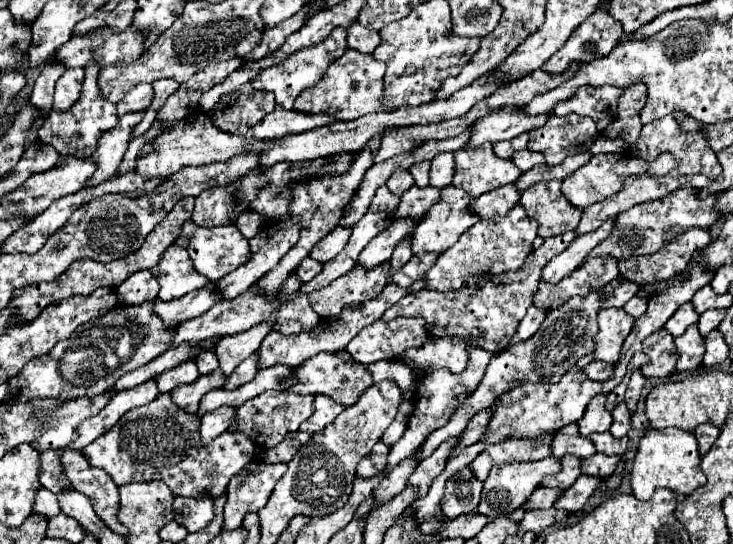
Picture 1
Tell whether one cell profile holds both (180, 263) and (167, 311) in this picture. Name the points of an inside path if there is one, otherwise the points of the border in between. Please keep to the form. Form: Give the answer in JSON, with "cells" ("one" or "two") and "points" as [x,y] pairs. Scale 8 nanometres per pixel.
{"cells":"two","points":[[158,297],[164,301],[176,300],[195,290],[202,290],[210,283]]}

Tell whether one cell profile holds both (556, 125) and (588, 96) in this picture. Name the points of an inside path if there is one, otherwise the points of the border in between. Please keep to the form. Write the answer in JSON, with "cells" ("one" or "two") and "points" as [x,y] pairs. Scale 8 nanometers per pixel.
{"cells":"two","points":[[554,113],[555,116],[568,116],[569,114],[575,113],[579,116],[592,118],[592,121],[595,121],[597,130],[601,134]]}

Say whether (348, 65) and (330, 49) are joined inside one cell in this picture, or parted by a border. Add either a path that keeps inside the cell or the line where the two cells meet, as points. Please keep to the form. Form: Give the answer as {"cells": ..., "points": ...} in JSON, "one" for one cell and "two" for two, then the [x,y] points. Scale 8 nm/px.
{"cells":"two","points":[[293,109],[299,94],[302,94],[303,90],[316,86],[325,75],[327,68],[335,60],[342,58],[348,49]]}

